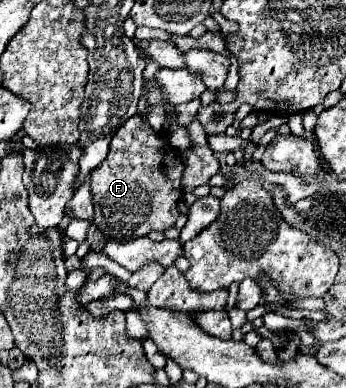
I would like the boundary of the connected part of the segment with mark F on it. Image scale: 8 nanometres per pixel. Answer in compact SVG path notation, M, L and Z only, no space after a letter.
M141 114L131 116L111 138L111 150L105 162L91 174L91 196L95 208L95 226L111 240L129 242L141 236L147 236L153 230L167 230L175 224L179 210L177 204L183 196L179 188L179 180L183 174L183 162L179 152L169 144L163 132L155 132Z

